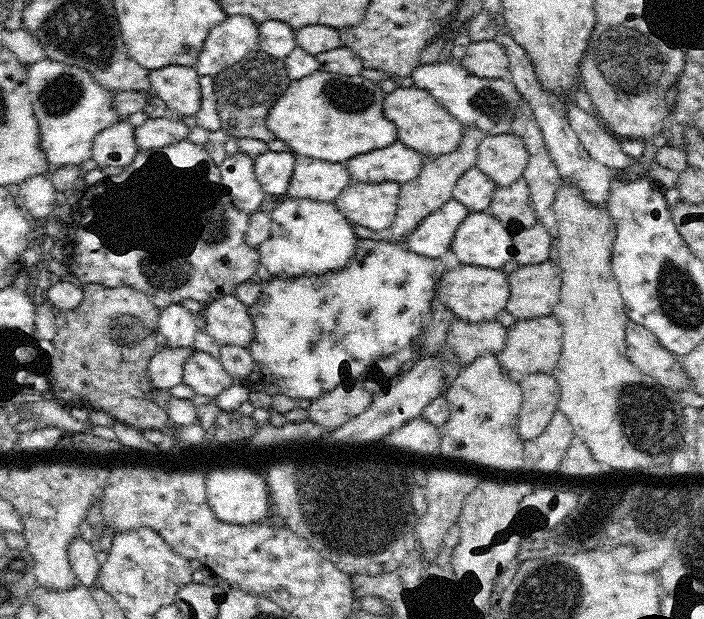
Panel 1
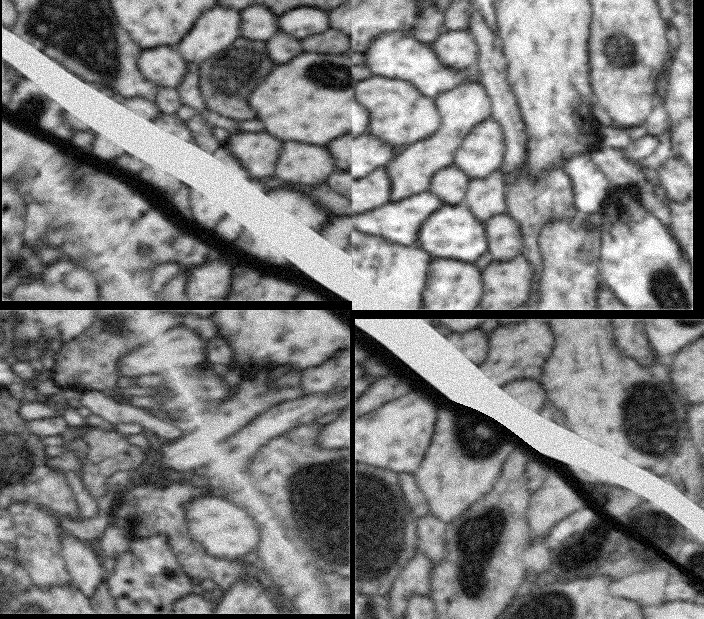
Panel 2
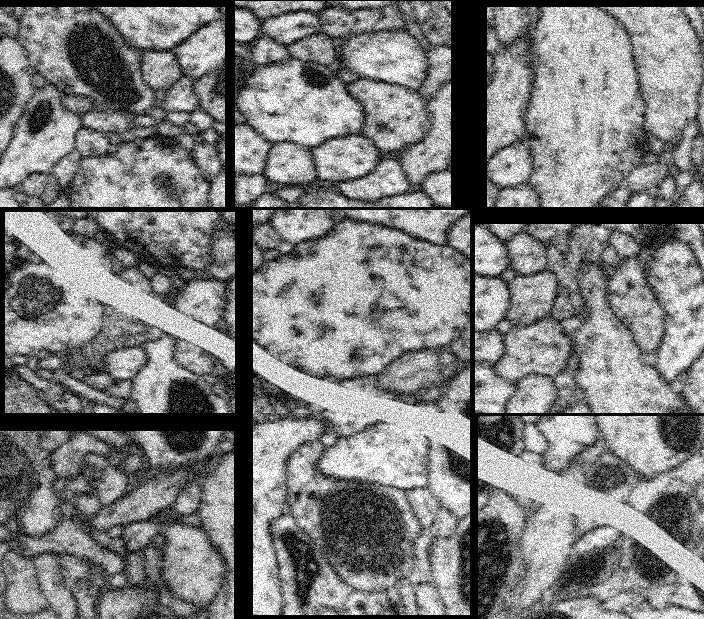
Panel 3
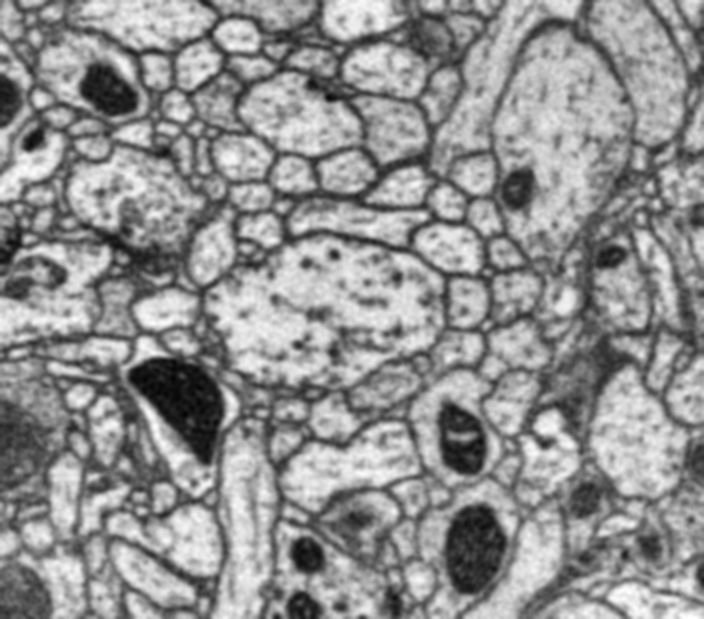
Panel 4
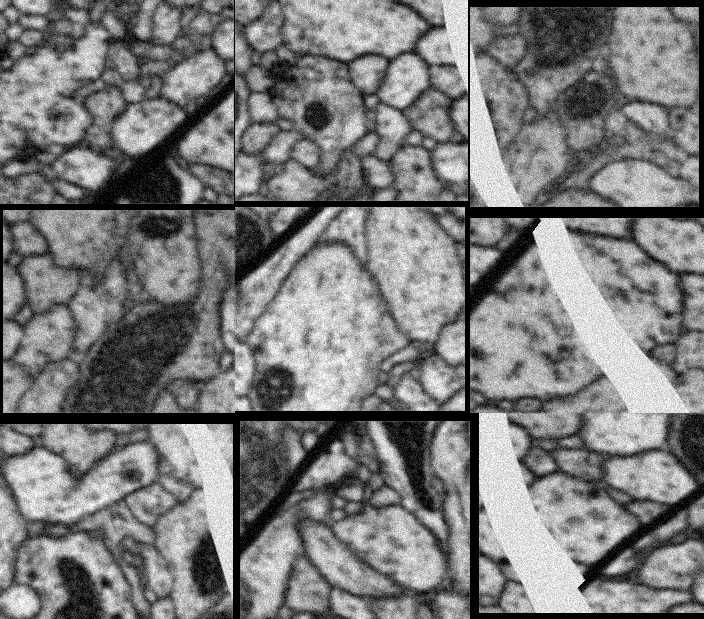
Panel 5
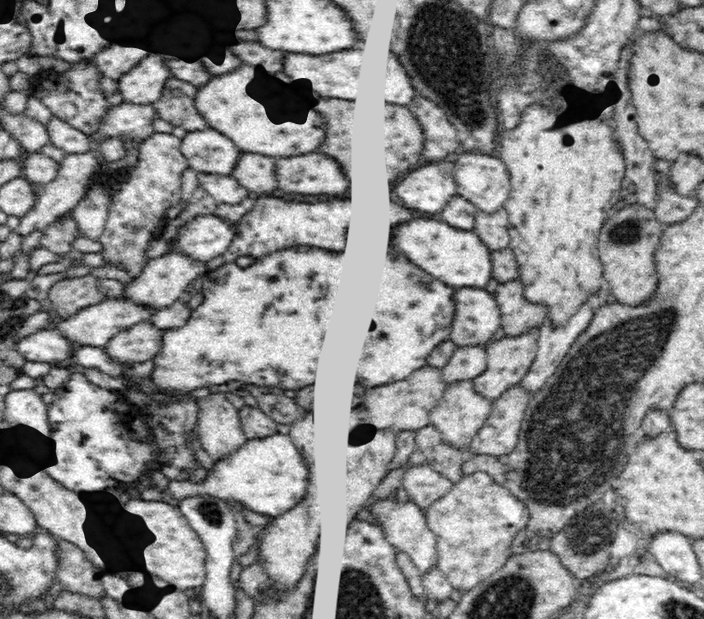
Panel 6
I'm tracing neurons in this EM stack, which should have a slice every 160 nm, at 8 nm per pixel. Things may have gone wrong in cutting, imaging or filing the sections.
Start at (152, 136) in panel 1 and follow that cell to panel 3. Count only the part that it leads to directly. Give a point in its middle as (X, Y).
(116, 122)

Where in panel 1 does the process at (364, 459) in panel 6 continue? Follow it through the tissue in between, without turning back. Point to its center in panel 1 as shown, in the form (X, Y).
(334, 410)

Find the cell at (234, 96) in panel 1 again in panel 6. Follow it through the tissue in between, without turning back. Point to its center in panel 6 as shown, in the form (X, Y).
(176, 106)

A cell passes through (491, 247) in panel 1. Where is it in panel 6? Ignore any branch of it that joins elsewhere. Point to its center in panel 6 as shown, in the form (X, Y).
(458, 260)

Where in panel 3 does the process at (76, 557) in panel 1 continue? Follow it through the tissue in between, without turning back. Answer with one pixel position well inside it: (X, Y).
(48, 569)

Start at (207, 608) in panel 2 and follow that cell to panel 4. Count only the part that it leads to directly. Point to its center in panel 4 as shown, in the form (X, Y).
(142, 573)

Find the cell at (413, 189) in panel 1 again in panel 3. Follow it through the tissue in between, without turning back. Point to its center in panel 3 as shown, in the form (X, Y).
(494, 117)

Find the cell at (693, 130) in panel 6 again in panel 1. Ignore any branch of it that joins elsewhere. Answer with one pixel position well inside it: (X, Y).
(632, 60)

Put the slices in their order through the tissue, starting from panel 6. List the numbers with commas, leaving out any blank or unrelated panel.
6, 5, 4, 3, 2, 1

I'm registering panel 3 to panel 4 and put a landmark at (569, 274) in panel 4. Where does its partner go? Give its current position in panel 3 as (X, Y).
(580, 280)

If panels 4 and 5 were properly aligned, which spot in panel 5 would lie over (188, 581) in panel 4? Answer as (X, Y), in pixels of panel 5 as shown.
(407, 585)

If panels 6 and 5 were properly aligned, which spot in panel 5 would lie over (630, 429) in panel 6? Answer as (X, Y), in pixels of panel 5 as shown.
(622, 12)

